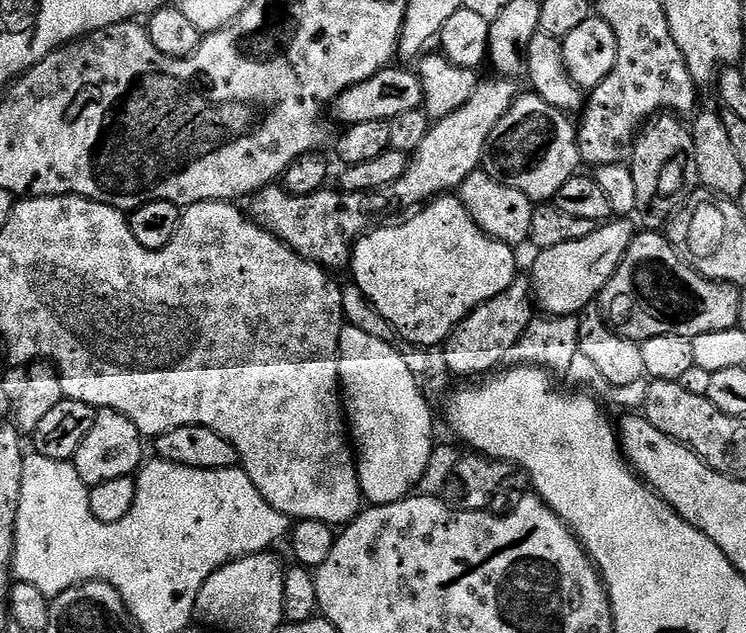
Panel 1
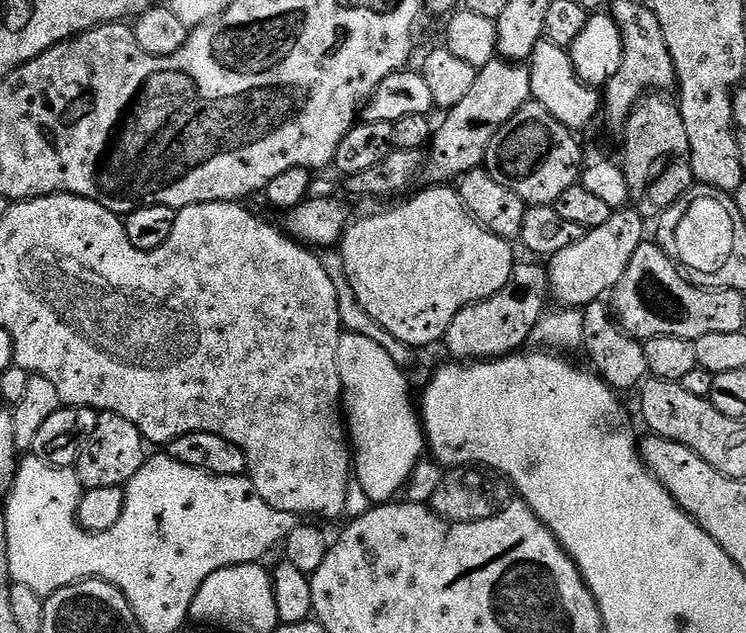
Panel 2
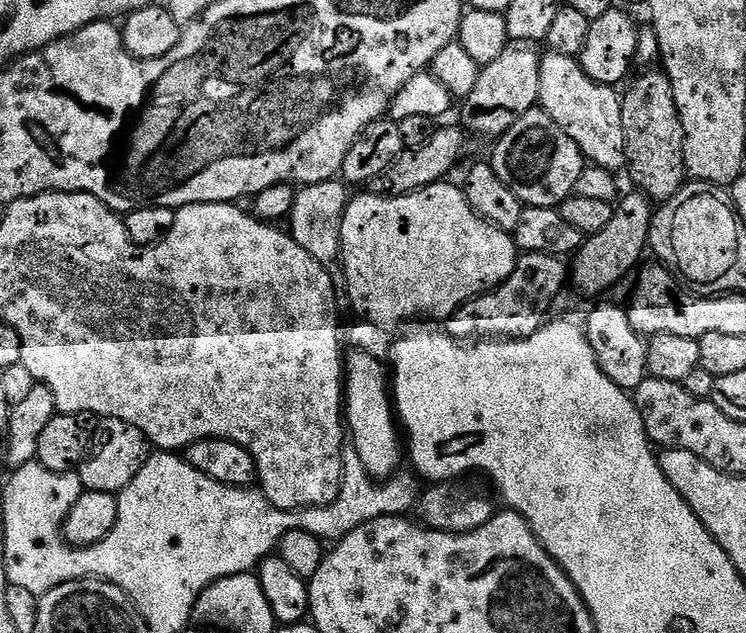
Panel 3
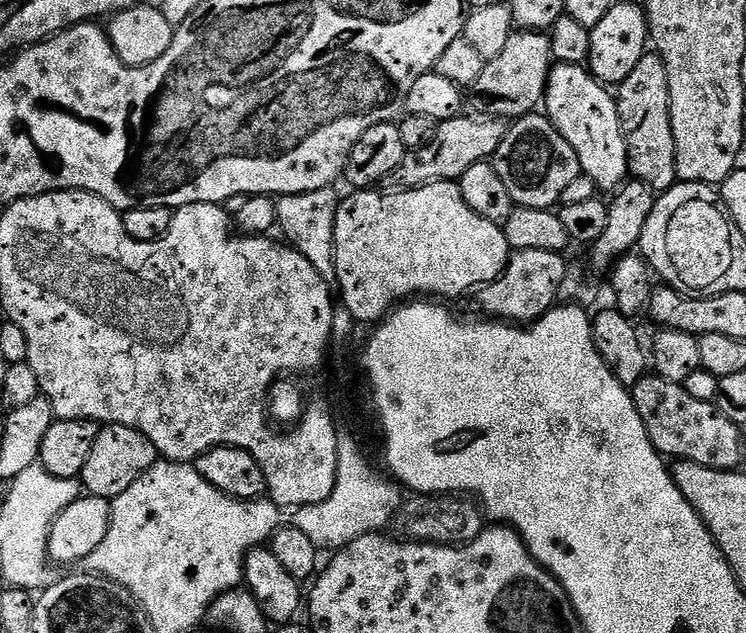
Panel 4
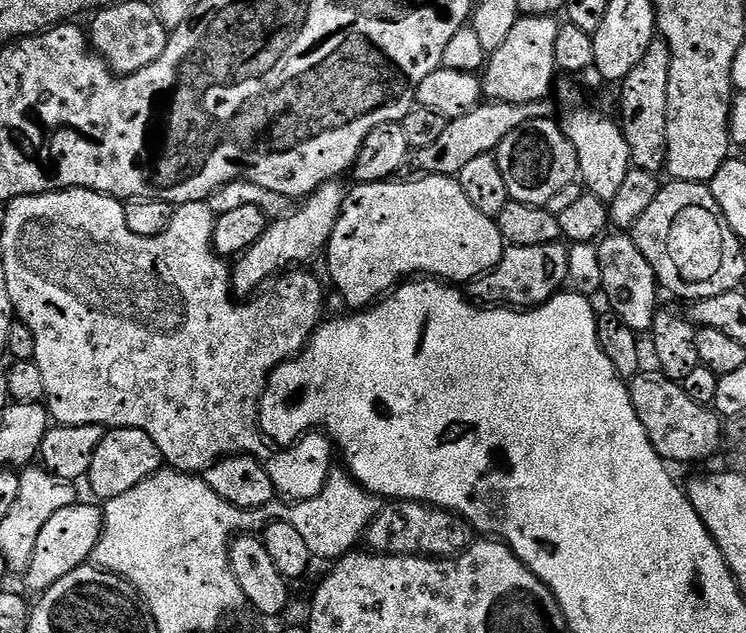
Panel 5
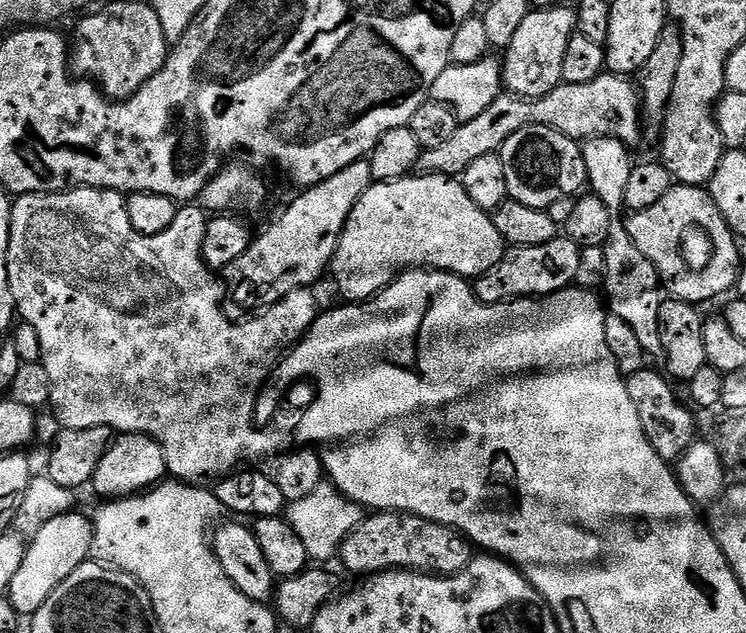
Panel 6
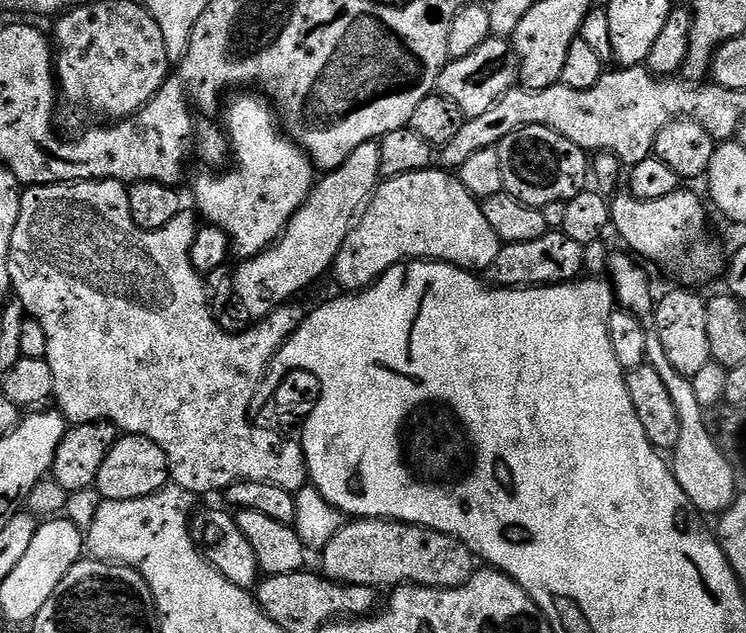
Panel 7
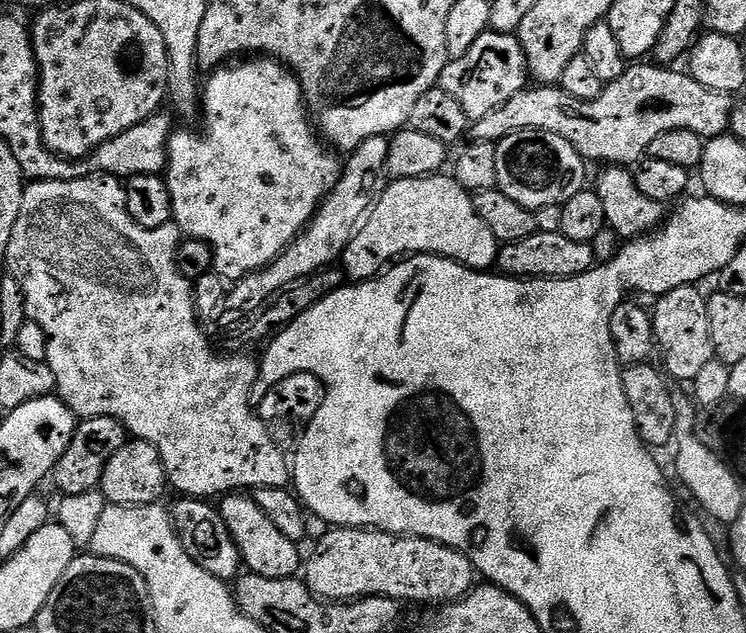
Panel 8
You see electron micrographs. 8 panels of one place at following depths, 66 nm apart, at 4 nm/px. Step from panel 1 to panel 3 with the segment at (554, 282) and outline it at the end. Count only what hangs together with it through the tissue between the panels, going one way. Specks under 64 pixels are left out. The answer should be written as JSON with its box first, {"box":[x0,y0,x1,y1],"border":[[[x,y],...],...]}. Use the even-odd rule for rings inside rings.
{"box":[570,190,654,296],"border":[[[632,190],[632,193],[622,200],[615,205],[610,226],[606,226],[606,230],[598,234],[587,237],[580,245],[579,252],[575,253],[576,265],[573,268],[571,265],[570,280],[571,283],[572,280],[576,283],[577,293],[585,292],[588,296],[596,296],[599,292],[614,287],[632,267],[635,269],[641,263],[640,255],[648,248],[654,204],[647,196],[636,190]]]}

